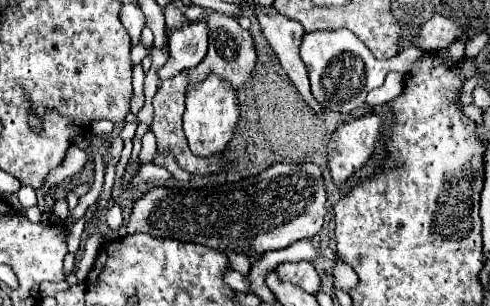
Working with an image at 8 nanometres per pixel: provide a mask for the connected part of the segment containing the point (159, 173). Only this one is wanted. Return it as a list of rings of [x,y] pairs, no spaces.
[[[148,163],[148,165],[142,165],[142,167],[140,167],[140,173],[132,179],[132,187],[144,185],[144,183],[154,181],[154,179],[170,179],[170,177],[172,177],[172,175],[170,175],[164,167],[156,165],[156,163]]]

